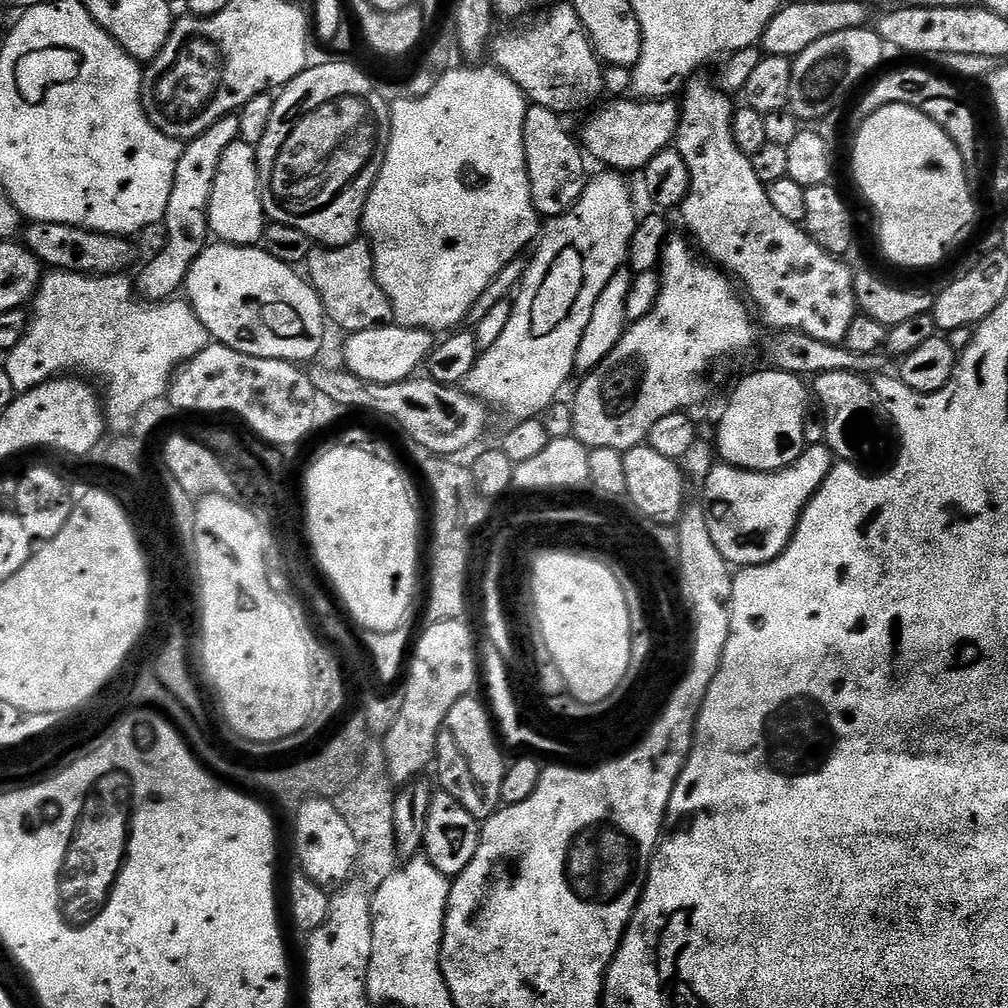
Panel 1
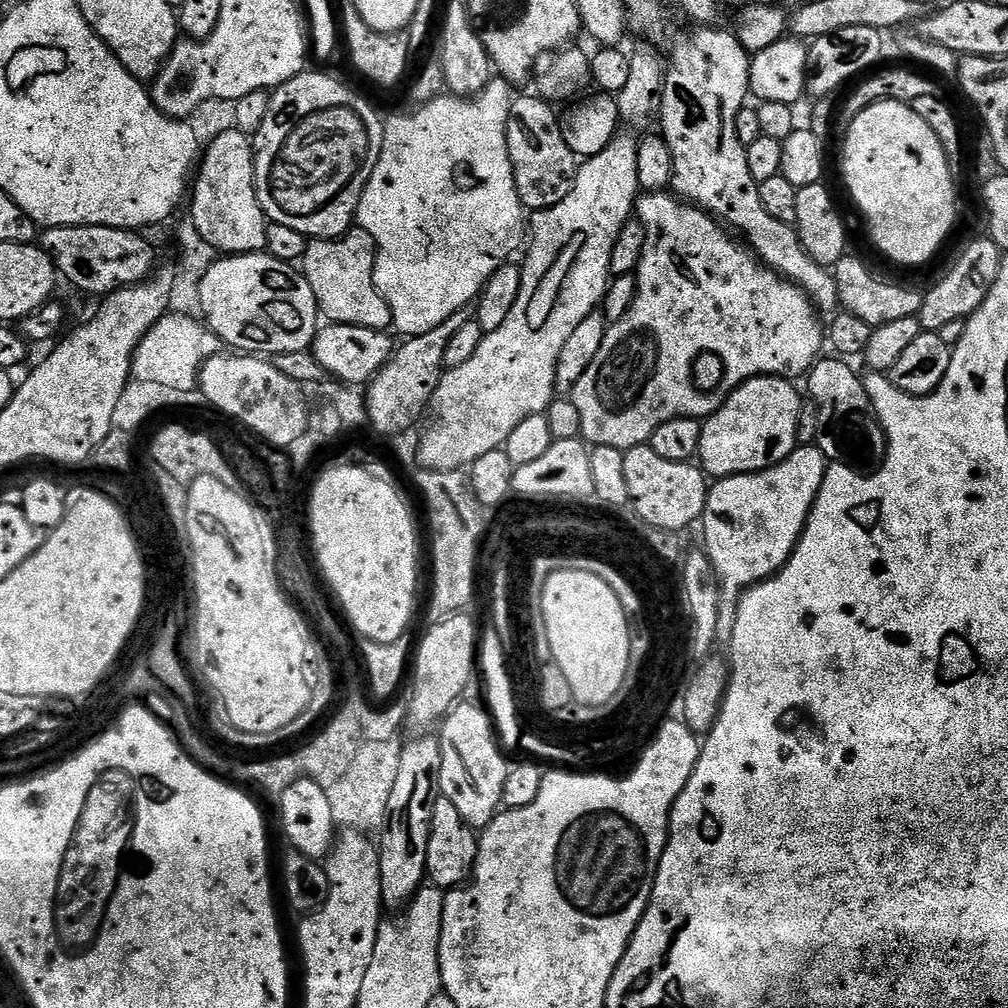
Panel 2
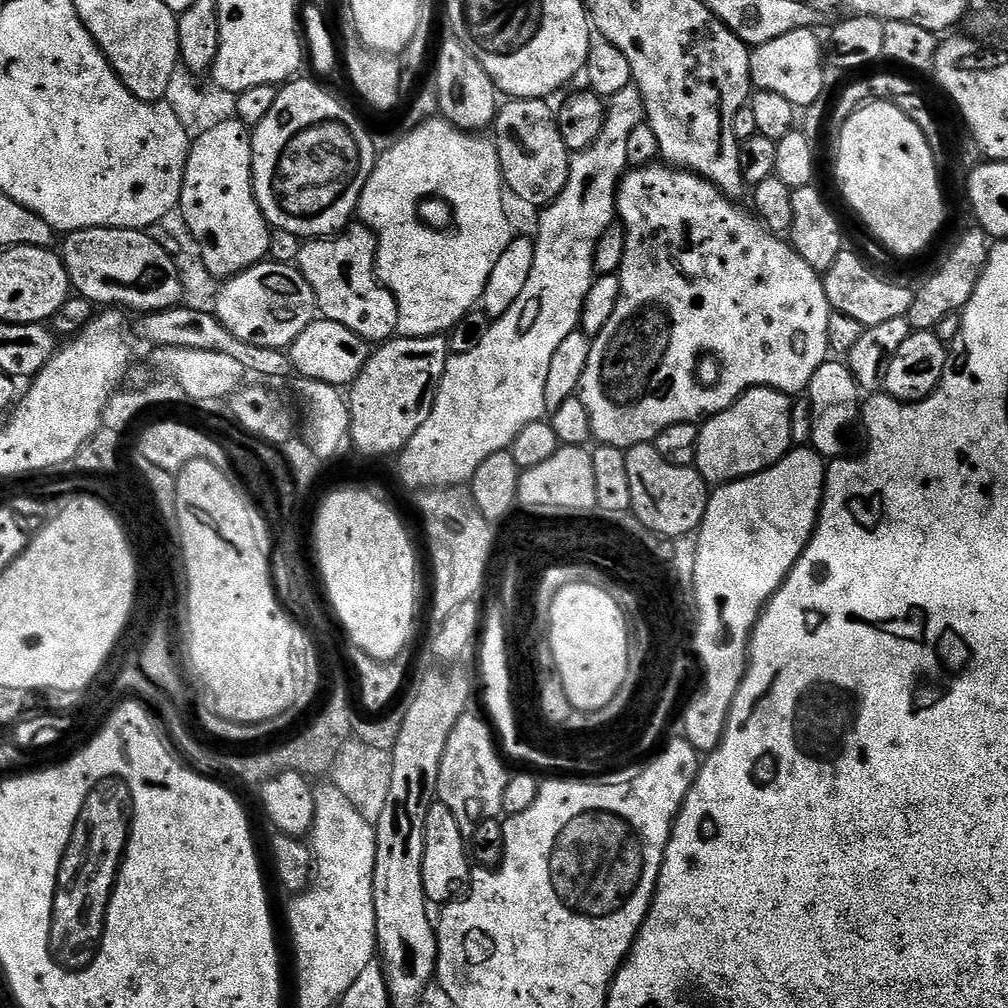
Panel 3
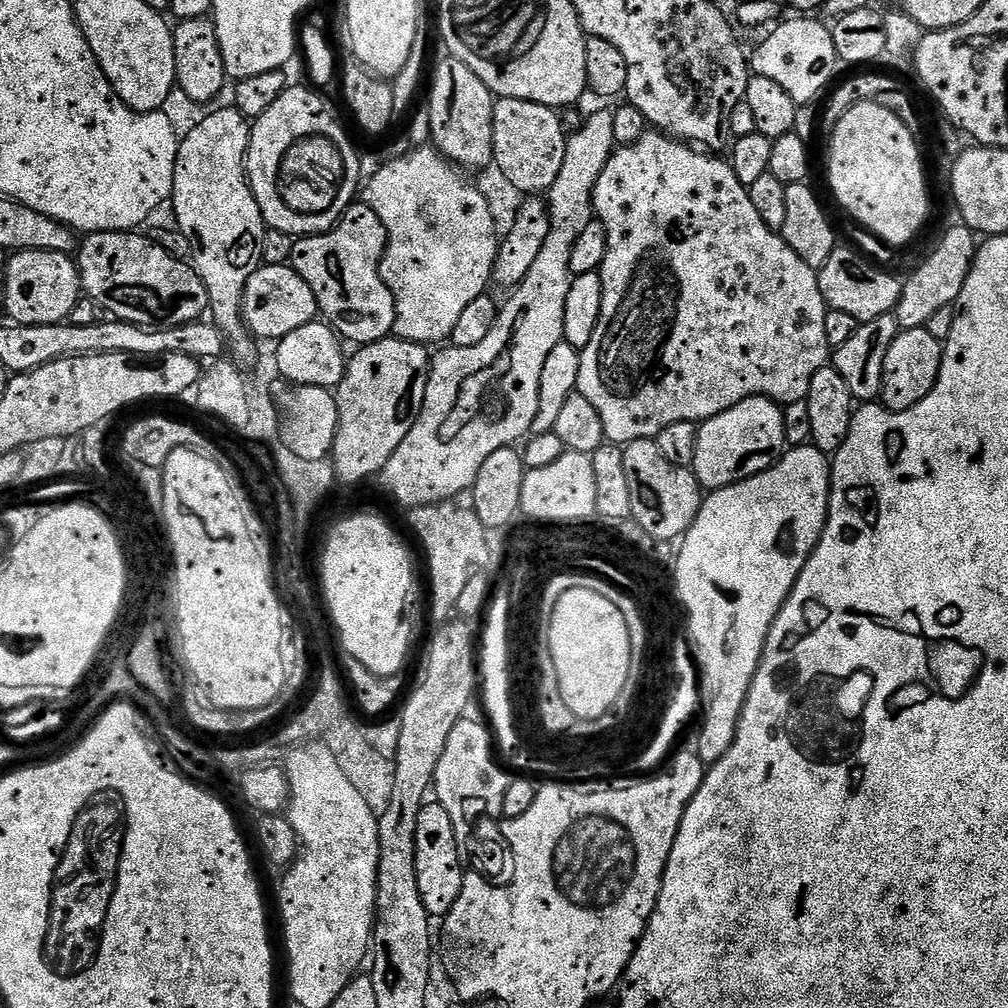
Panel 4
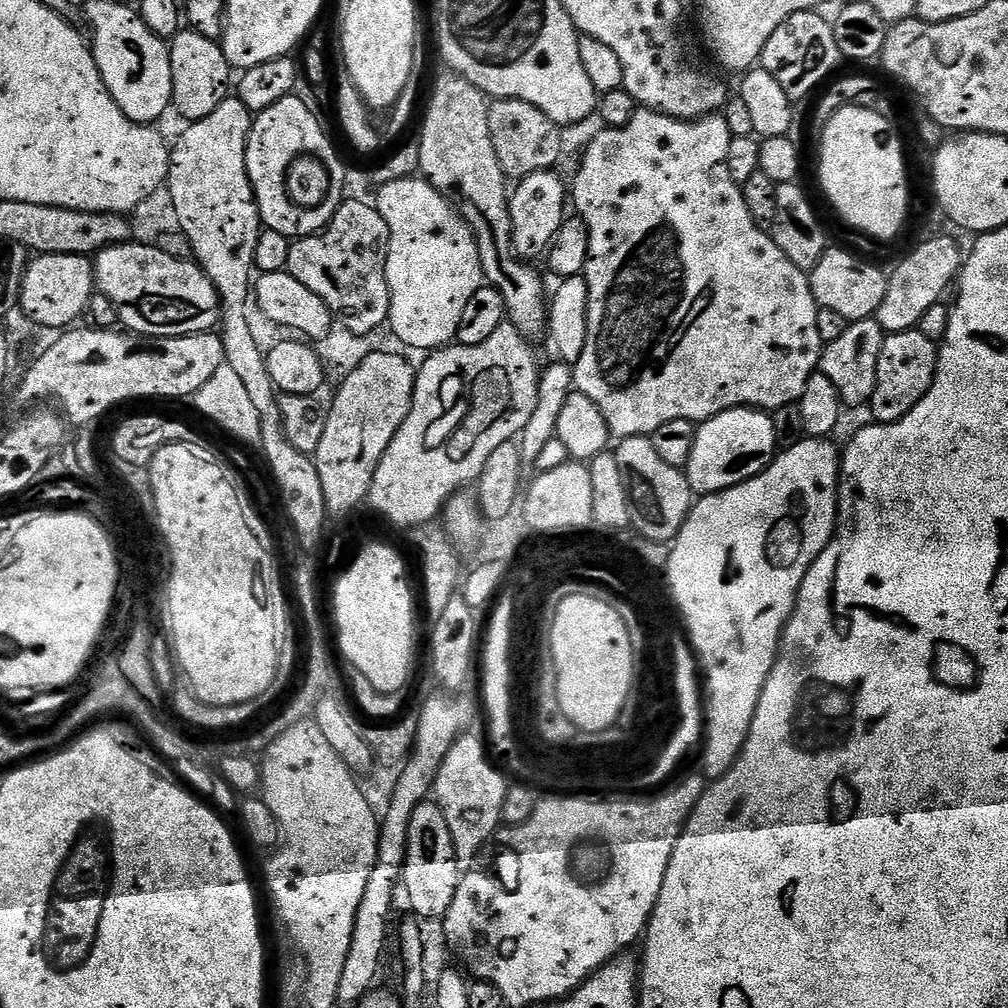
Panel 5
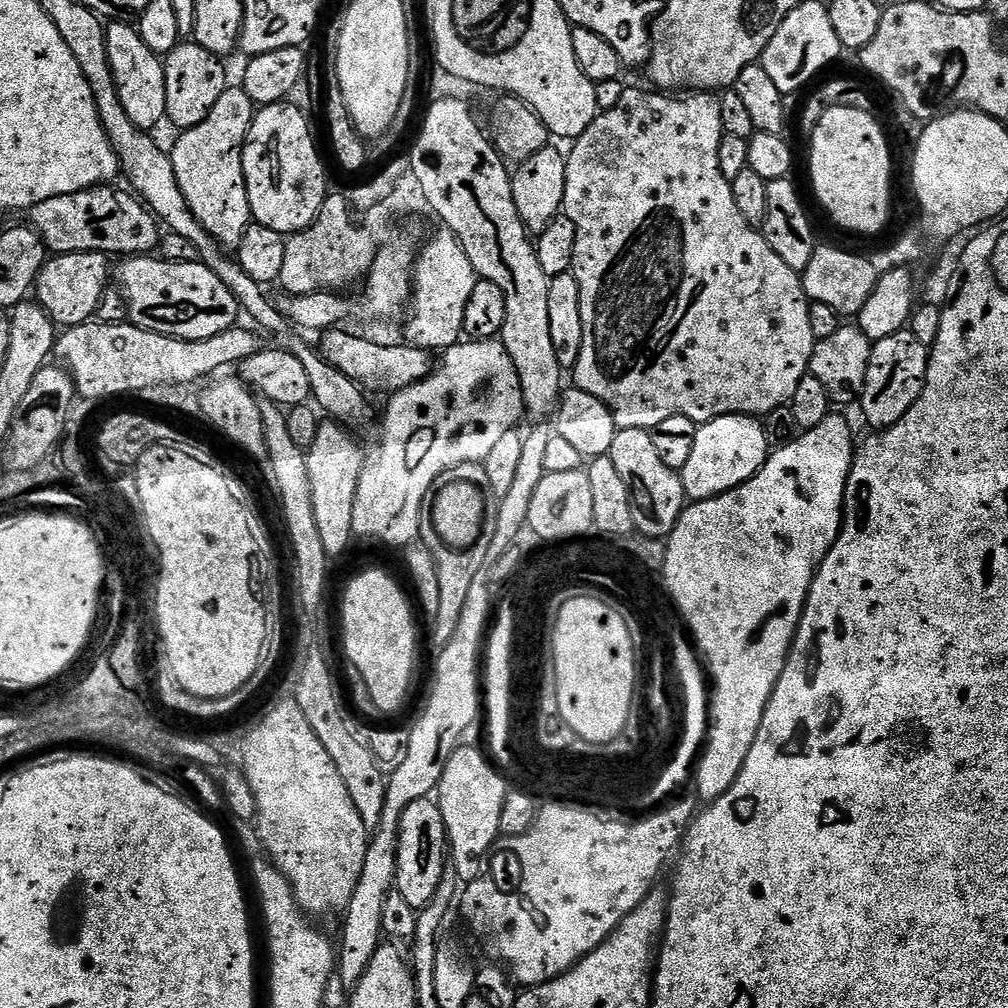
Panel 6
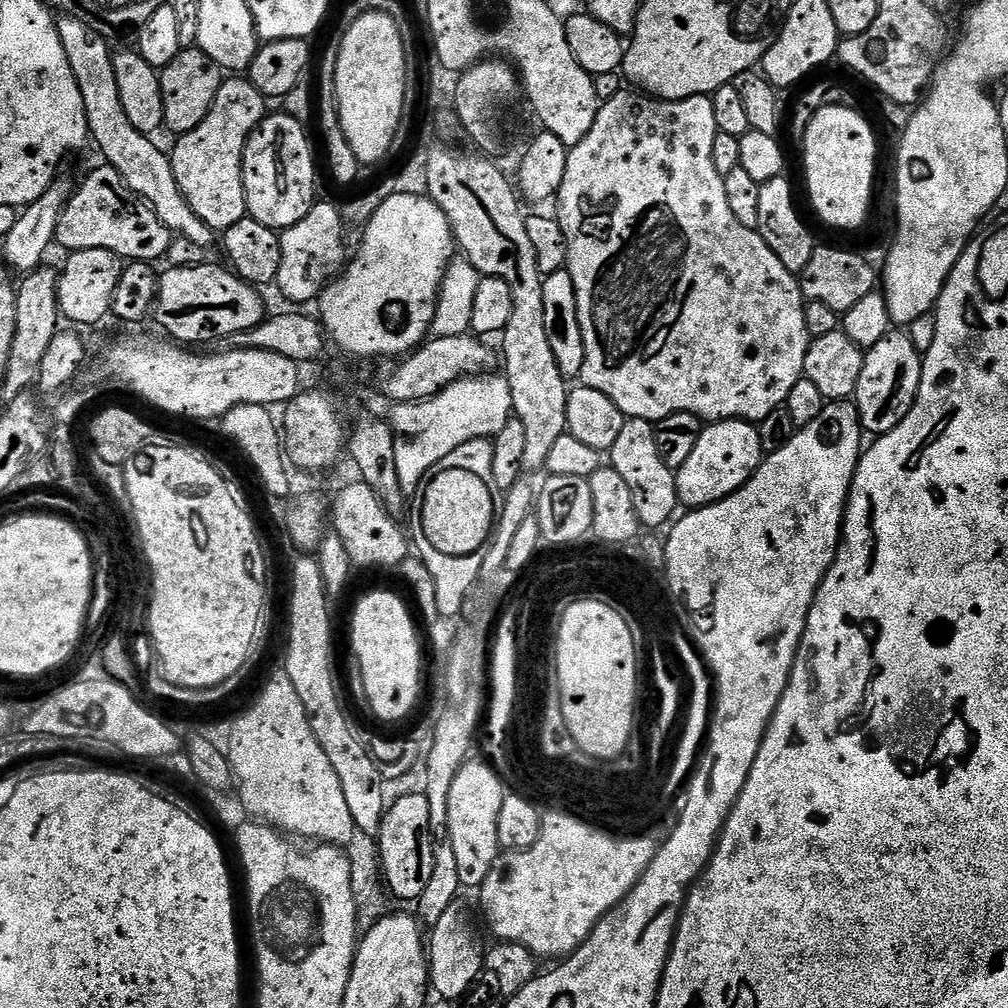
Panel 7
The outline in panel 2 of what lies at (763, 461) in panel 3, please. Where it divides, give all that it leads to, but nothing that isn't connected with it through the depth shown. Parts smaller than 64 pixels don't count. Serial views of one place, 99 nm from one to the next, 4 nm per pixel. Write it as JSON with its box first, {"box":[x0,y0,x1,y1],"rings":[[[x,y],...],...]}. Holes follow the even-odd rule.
{"box":[698,376,802,477],"rings":[[[755,376],[738,386],[726,398],[726,402],[713,416],[707,417],[702,424],[702,438],[698,464],[709,477],[747,476],[749,472],[765,472],[775,464],[781,464],[798,446],[798,418],[802,397],[791,379],[783,376]]]}

